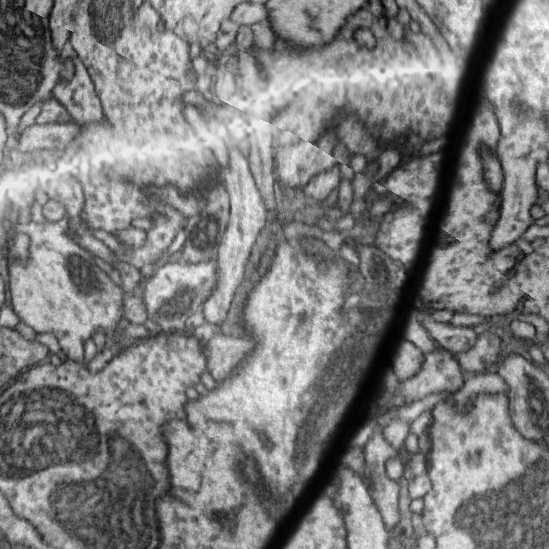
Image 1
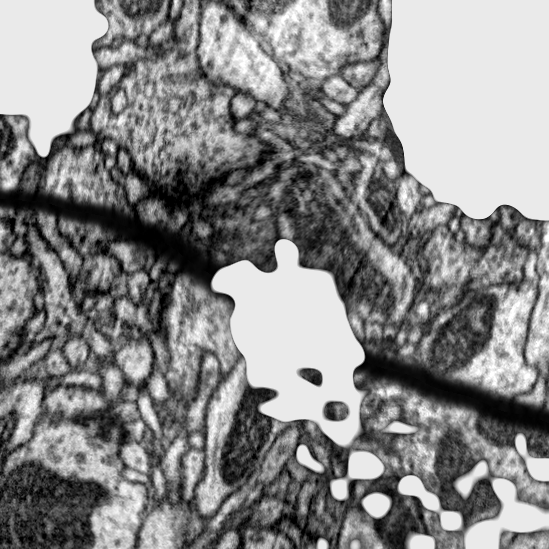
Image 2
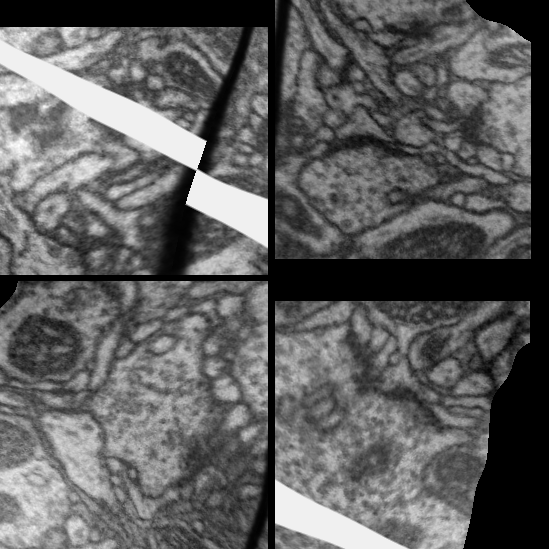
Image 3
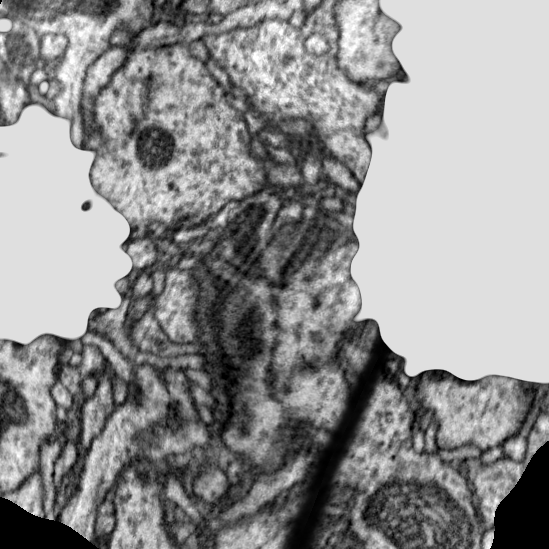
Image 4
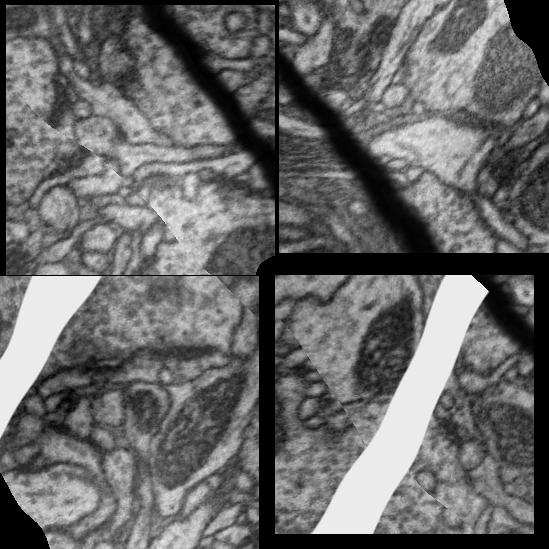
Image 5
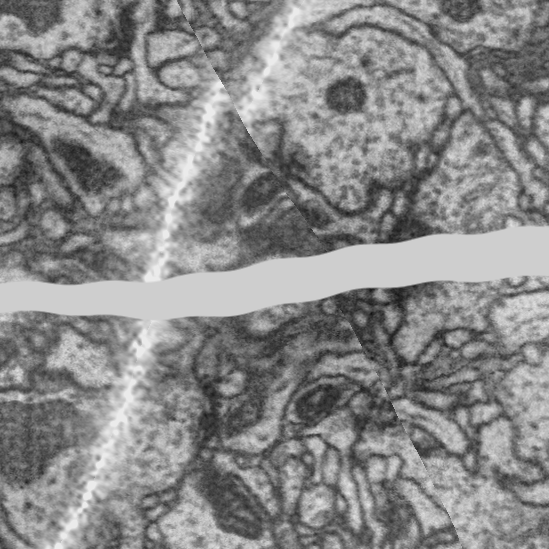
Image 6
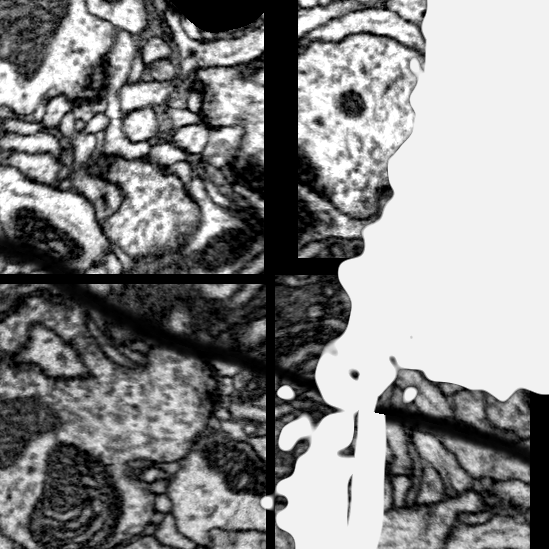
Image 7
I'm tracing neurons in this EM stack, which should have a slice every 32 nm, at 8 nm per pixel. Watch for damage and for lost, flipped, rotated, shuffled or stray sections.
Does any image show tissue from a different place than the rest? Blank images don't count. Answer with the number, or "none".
none

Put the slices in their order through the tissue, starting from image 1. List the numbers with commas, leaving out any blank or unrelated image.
1, 4, 6, 7, 2, 3, 5

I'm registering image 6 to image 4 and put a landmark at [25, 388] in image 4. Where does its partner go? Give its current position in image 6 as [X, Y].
[61, 27]

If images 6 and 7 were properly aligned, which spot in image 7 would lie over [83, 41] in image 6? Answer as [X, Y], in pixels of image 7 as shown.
[68, 92]

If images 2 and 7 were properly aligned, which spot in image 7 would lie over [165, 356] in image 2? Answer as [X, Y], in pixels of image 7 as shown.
[131, 151]

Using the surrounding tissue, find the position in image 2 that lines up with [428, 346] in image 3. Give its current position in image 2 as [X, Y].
[284, 443]

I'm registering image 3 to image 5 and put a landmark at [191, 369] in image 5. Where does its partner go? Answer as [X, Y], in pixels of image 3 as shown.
[378, 341]

